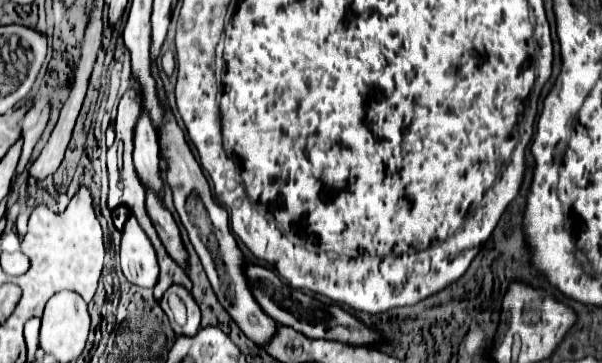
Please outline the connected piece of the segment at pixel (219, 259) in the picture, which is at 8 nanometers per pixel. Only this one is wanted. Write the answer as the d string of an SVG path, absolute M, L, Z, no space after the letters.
M167 109L167 111L169 113L165 113L165 125L161 131L161 155L169 163L165 177L167 177L167 185L173 191L173 201L175 201L179 219L181 219L183 227L187 229L187 235L203 263L203 269L209 277L209 283L211 283L219 303L225 307L225 311L231 315L231 319L239 325L239 329L257 347L263 347L277 335L277 323L267 313L263 313L259 303L253 299L253 293L249 291L249 285L245 283L245 257L239 251L235 235L229 229L227 211L215 203L199 161L193 157L183 131L177 127L177 121L175 121L171 109Z

